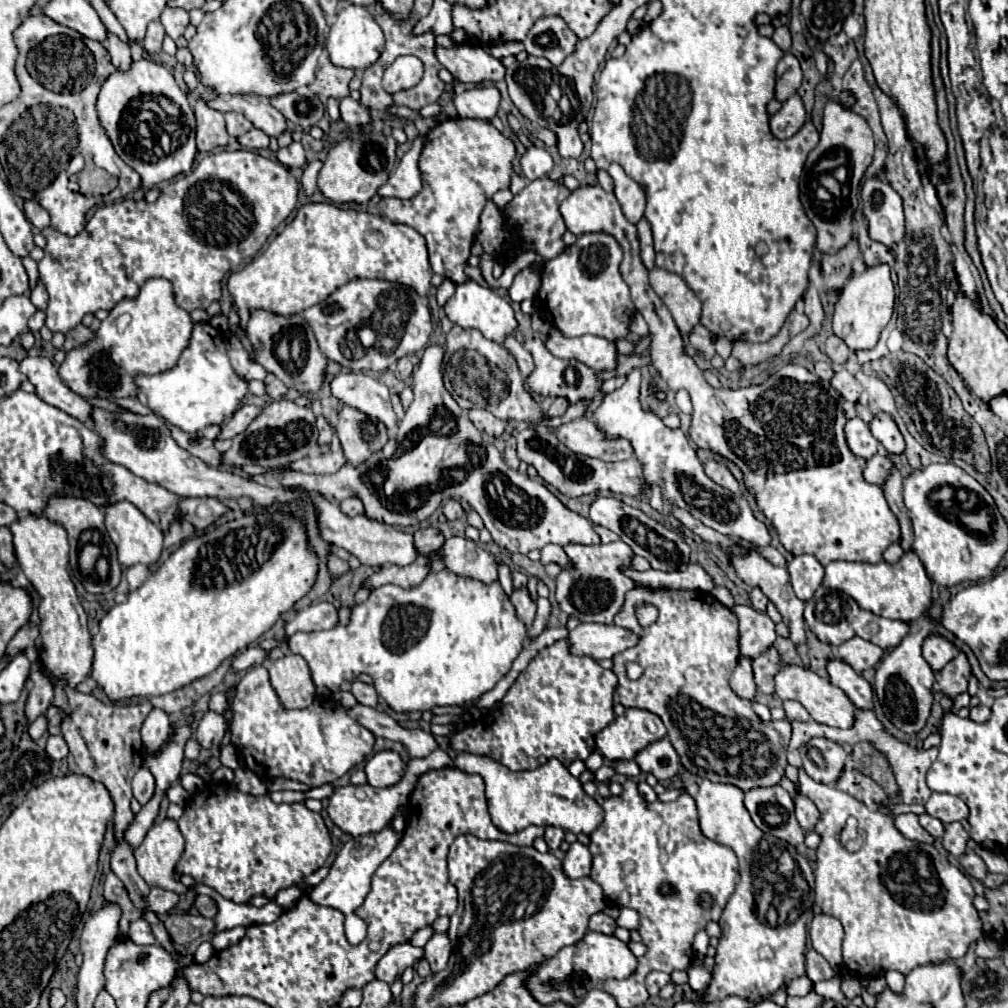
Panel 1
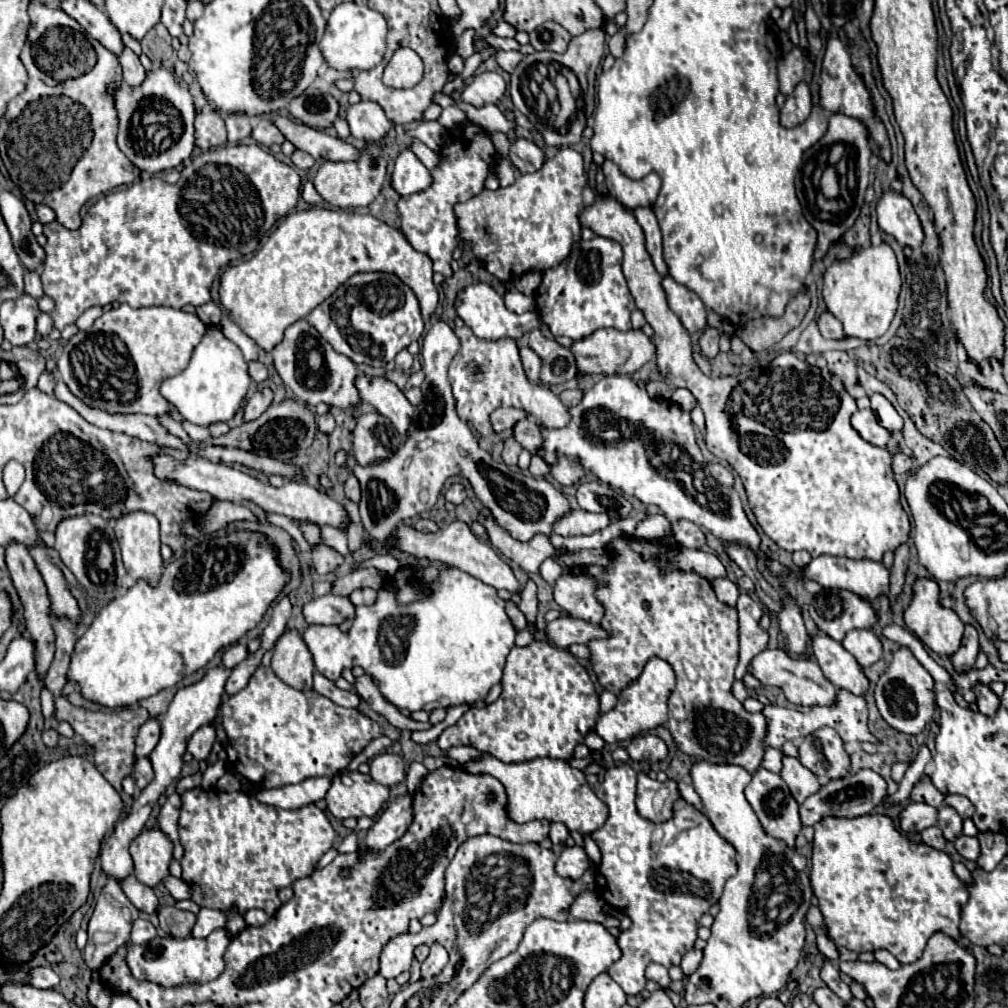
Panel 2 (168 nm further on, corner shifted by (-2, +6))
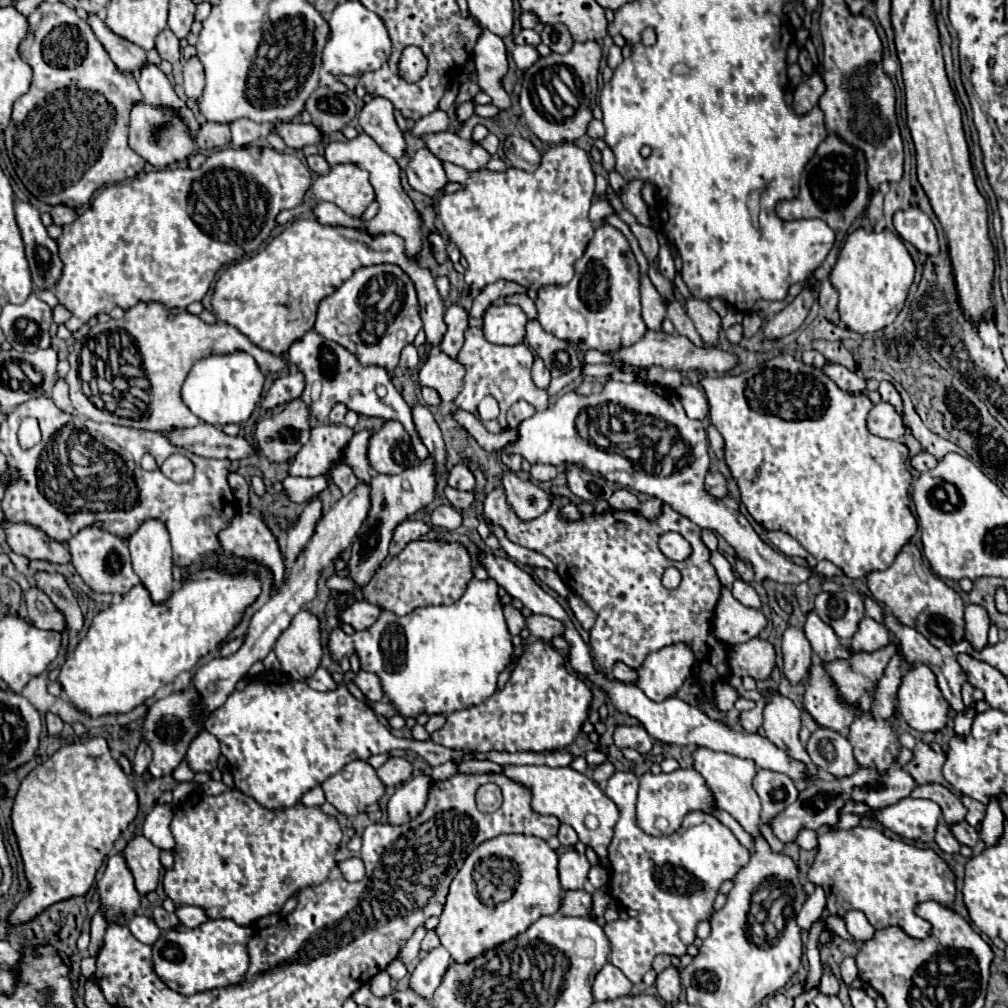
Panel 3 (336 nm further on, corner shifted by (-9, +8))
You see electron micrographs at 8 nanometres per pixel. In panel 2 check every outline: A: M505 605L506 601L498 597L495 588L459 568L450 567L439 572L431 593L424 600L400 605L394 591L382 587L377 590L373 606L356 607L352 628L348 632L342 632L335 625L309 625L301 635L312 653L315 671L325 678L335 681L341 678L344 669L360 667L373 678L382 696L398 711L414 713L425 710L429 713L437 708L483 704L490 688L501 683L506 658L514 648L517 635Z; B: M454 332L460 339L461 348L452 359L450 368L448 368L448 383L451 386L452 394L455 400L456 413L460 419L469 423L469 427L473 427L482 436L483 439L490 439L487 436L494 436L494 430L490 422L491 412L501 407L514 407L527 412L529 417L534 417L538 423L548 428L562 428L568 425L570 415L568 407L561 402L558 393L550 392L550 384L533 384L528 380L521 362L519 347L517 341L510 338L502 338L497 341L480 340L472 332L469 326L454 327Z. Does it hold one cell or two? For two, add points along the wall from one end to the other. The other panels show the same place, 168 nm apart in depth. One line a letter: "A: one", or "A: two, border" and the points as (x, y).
A: one
B: one

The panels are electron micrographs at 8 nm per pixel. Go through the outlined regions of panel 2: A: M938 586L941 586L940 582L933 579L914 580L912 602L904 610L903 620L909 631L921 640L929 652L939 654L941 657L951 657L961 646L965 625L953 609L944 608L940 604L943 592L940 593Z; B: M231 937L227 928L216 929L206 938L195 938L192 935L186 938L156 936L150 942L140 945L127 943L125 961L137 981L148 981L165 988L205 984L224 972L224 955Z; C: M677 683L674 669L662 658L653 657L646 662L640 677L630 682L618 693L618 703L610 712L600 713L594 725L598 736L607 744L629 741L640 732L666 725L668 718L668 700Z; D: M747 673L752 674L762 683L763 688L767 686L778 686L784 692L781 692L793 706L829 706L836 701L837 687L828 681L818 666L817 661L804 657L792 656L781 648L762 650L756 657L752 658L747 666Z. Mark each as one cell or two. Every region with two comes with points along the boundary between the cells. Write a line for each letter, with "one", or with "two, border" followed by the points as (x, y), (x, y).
A: one
B: one
C: one
D: one

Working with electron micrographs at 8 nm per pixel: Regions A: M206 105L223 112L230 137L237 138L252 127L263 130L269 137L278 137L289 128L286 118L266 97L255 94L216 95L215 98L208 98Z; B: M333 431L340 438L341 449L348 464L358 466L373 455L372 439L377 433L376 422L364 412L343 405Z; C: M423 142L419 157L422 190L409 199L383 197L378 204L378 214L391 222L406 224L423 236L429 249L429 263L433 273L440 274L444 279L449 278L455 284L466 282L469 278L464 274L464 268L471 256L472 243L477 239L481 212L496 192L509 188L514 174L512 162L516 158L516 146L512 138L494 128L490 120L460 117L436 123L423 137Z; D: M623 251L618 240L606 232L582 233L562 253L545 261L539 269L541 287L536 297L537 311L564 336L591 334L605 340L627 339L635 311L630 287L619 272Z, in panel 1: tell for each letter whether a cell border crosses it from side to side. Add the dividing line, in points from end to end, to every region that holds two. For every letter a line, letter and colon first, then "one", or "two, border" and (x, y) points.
A: two, border (223, 113), (226, 111), (237, 111), (253, 126)
B: one
C: one
D: one

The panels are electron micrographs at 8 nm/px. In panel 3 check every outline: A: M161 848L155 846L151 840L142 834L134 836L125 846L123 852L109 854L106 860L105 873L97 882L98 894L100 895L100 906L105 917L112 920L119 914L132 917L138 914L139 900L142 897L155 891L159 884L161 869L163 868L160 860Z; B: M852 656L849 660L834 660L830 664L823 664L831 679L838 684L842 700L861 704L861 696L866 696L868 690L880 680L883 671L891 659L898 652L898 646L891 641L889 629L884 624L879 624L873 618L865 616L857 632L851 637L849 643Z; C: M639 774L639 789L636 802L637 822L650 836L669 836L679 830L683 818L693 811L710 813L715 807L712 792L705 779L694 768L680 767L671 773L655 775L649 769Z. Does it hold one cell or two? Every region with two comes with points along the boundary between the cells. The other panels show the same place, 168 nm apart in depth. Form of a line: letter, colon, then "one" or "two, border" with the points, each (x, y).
A: two, border (122, 852), (126, 865), (133, 876), (134, 887), (141, 897)
B: two, border (891, 643), (880, 650), (872, 652), (852, 652)
C: one

